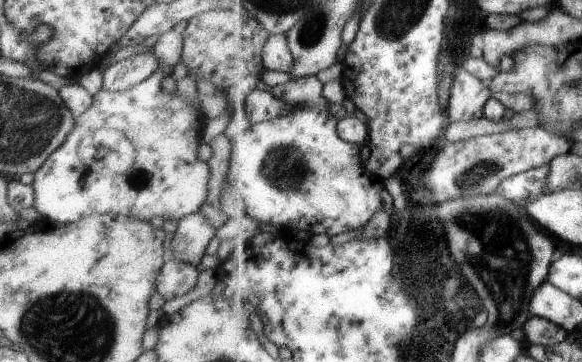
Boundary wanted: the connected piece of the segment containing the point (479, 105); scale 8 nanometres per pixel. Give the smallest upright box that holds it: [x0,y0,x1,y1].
[449,67,493,122]

